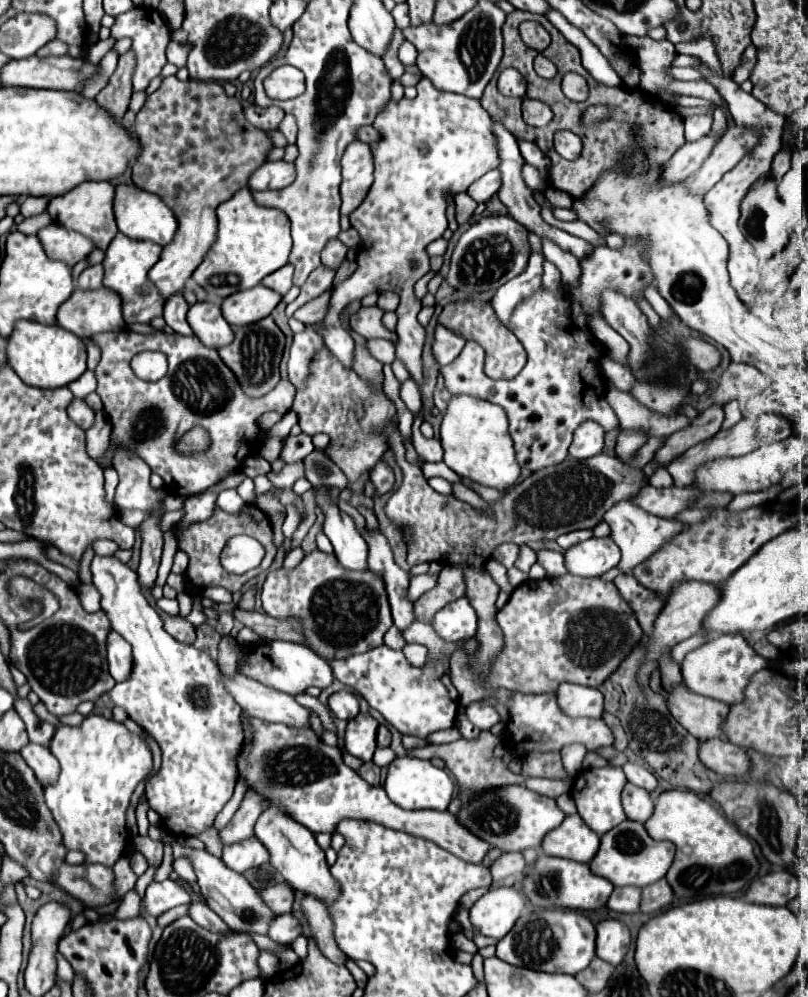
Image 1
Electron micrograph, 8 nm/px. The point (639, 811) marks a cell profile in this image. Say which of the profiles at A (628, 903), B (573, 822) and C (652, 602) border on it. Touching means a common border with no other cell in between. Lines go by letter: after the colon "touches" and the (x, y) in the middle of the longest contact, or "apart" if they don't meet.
A: apart
B: apart
C: apart

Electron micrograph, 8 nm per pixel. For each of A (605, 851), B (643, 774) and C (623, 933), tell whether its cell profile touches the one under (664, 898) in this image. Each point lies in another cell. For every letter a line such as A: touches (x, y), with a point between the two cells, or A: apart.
A: touches (653, 883)
B: apart
C: apart

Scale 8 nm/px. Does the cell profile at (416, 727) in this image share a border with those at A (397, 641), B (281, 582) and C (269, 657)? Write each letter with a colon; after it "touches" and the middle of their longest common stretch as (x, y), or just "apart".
A: touches (391, 647)
B: touches (356, 654)
C: touches (331, 670)

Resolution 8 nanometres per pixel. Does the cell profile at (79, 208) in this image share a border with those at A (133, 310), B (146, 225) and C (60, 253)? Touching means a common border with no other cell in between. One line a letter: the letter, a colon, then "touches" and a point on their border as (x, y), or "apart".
A: touches (111, 241)
B: touches (113, 208)
C: touches (77, 231)

